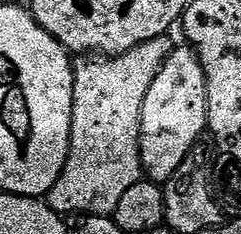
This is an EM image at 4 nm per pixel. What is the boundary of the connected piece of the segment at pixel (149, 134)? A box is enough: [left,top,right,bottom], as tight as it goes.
[140,46,207,185]

